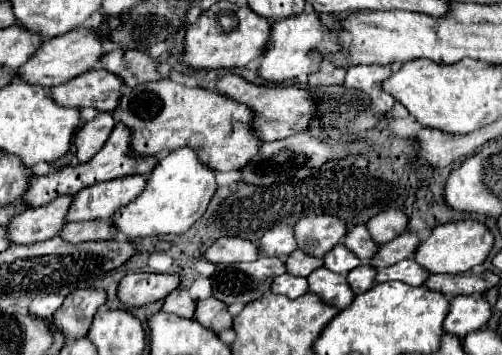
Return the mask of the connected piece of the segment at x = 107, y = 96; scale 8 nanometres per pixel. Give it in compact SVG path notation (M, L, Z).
M94 68L62 86L52 86L50 92L52 98L62 106L96 106L102 112L112 112L120 102L122 88L122 78L106 68Z

